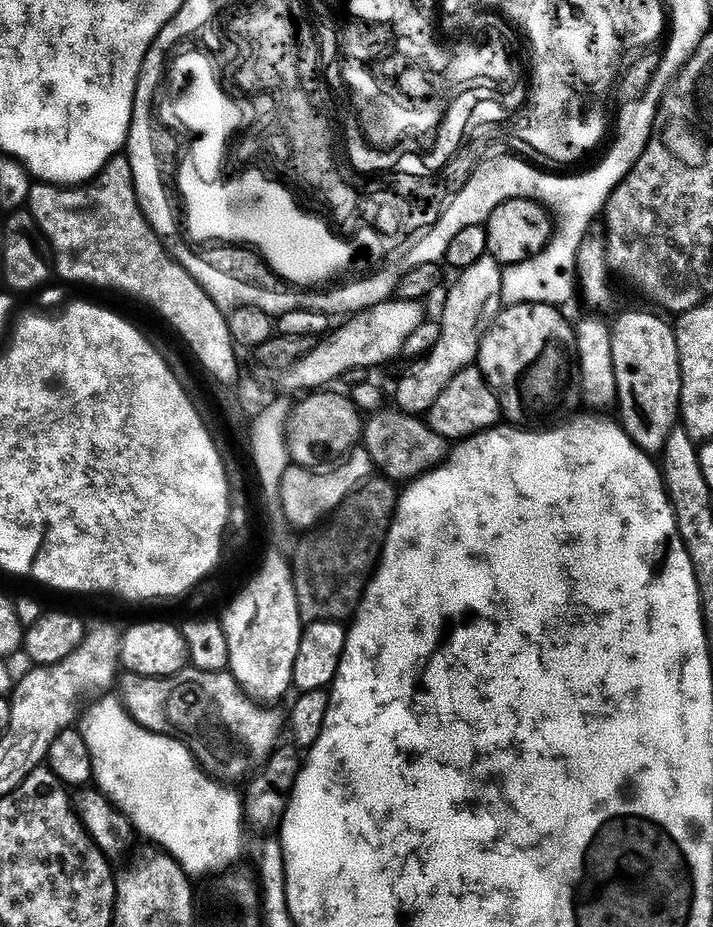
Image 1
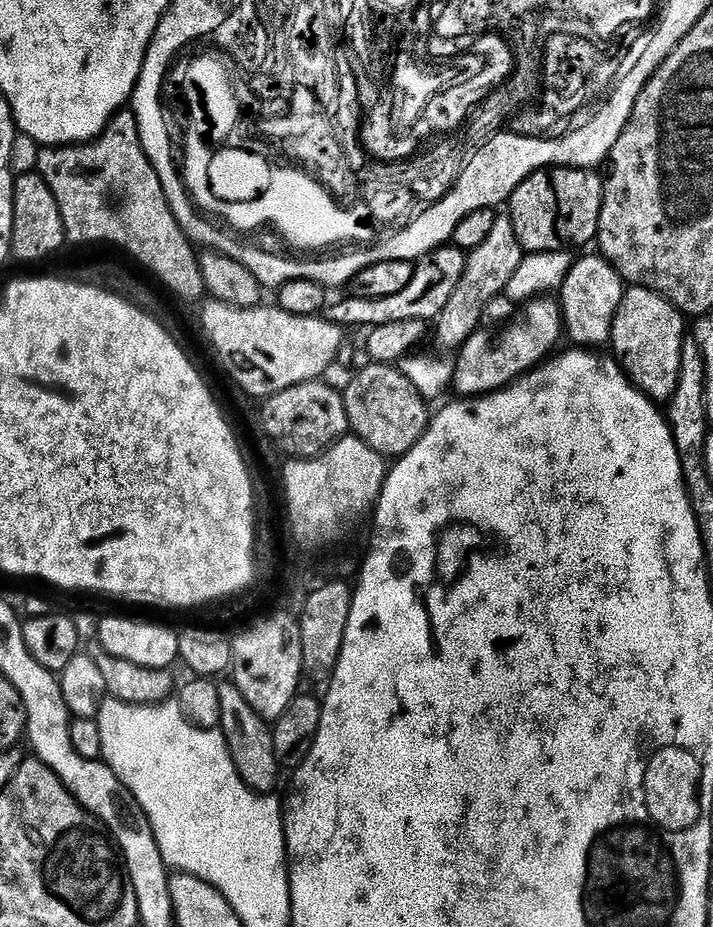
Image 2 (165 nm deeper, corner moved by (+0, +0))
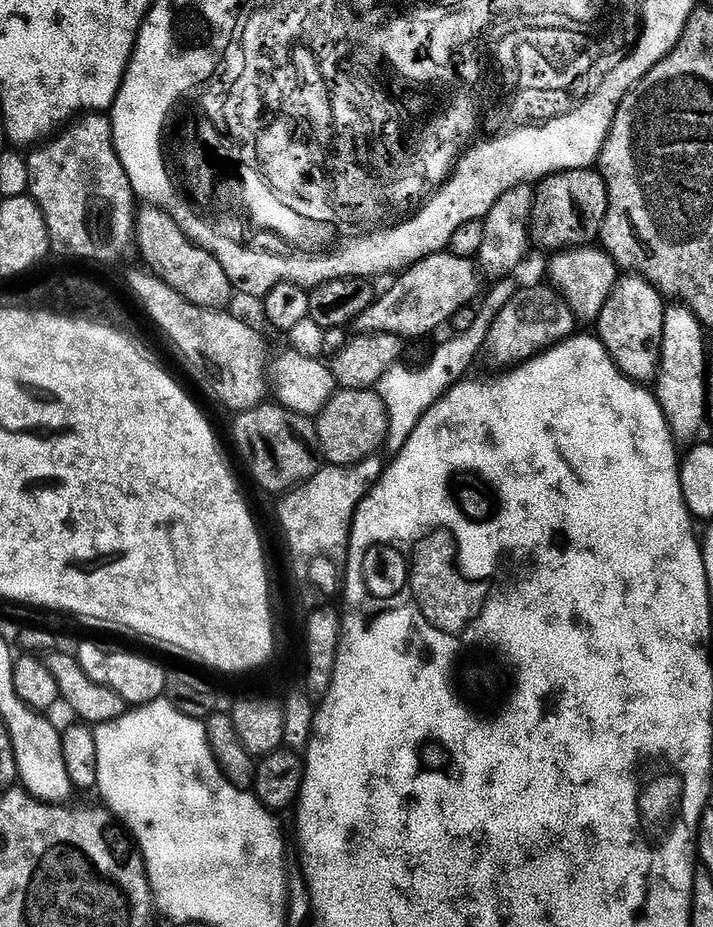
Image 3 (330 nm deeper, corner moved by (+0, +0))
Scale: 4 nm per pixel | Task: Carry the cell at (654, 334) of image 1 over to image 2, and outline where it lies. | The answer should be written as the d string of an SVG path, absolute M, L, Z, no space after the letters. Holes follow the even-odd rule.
M635 286L625 291L624 300L617 308L613 320L610 349L612 348L617 362L620 363L619 371L627 377L632 388L647 397L649 401L662 399L668 402L676 393L676 383L680 380L680 364L684 361L686 347L684 323L686 323L685 317L668 300Z

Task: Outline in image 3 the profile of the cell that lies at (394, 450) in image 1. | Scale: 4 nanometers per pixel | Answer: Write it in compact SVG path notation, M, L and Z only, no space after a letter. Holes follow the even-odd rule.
M349 388L337 390L329 398L328 404L315 417L316 423L316 444L320 447L319 455L325 456L329 465L338 468L347 468L350 464L358 464L368 456L375 456L381 451L382 445L388 436L388 416L383 400L374 390L350 390Z

